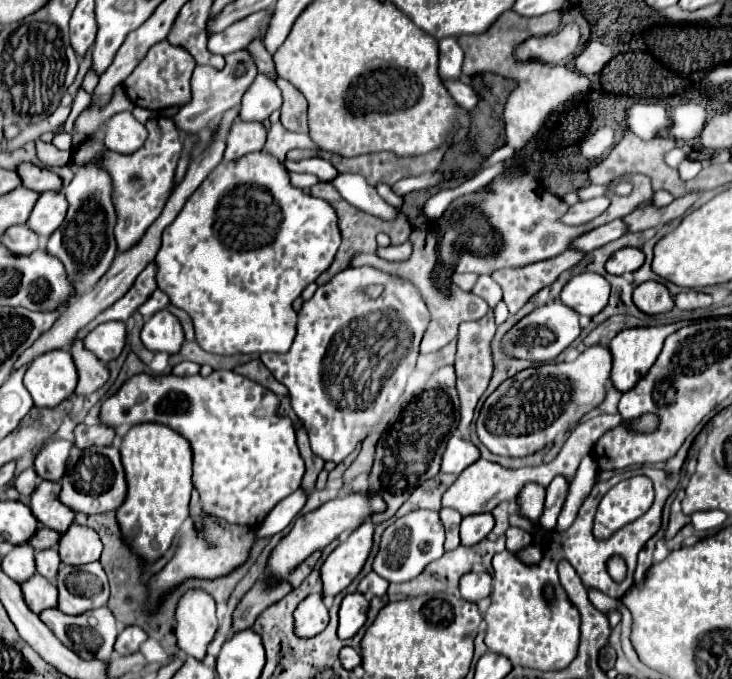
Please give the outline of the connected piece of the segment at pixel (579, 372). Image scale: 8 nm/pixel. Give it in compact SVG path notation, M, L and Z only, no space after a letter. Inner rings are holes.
M593 346L581 352L573 362L557 362L557 364L543 364L543 366L531 366L527 370L521 370L513 378L507 378L487 400L485 406L479 412L477 418L477 436L479 440L493 452L503 456L527 456L537 450L541 450L545 444L553 442L555 436L571 426L599 406L605 396L605 380L609 378L609 346Z

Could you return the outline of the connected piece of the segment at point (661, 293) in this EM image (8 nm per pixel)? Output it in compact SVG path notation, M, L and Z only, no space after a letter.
M659 282L639 284L633 292L633 302L645 314L663 314L673 308L673 300L667 288Z

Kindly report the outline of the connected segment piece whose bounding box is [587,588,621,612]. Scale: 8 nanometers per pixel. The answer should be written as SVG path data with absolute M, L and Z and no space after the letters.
M591 588L591 590L587 590L587 592L589 592L589 600L593 602L593 606L595 606L597 610L601 610L601 612L609 612L609 610L621 606L621 602L605 596L605 594L599 592L599 590L593 590L593 588Z

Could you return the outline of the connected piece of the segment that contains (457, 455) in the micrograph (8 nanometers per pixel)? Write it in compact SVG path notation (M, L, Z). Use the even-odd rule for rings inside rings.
M453 434L447 442L447 448L445 448L445 454L441 460L441 472L443 474L461 474L475 460L479 460L479 448L473 442L463 440L457 434Z

